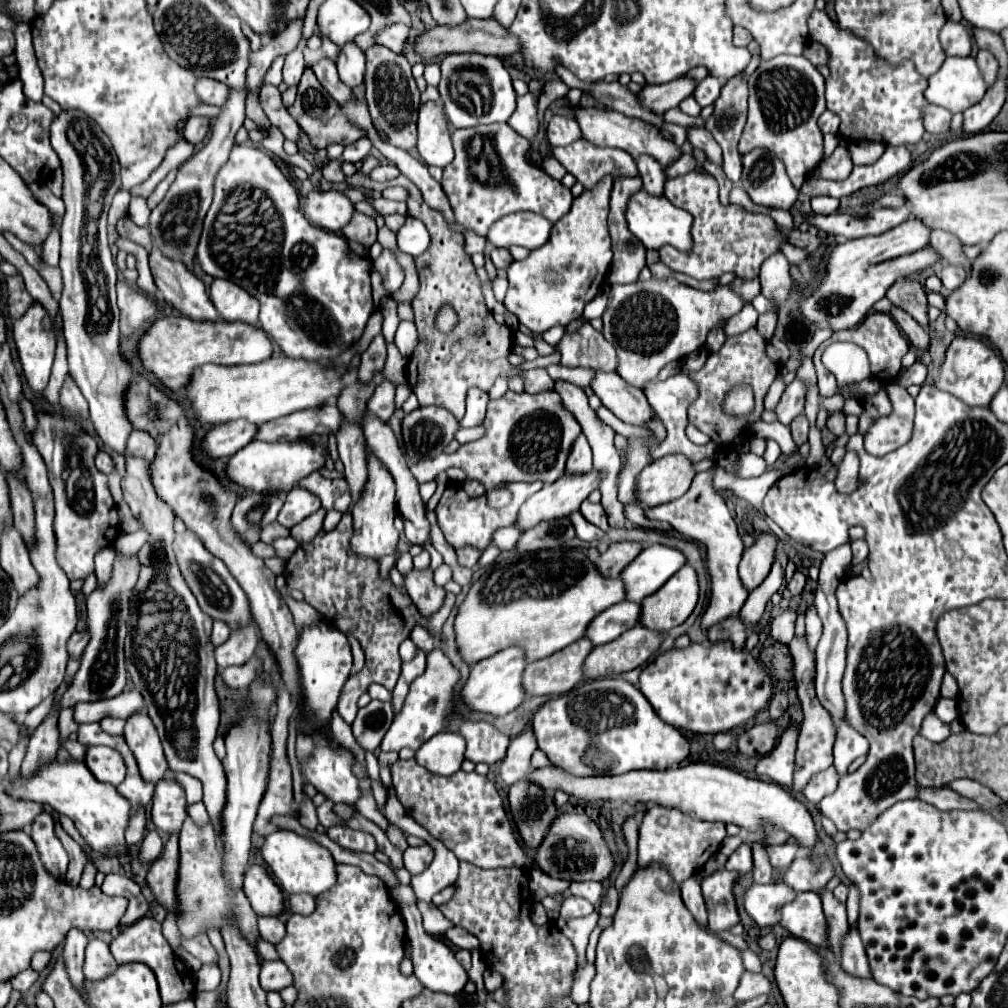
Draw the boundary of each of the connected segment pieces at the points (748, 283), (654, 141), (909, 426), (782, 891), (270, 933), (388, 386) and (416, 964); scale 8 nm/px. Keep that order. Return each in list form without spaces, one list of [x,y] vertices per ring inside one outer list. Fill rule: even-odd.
[[[735,278],[731,282],[731,286],[737,290],[737,294],[741,294],[745,298],[745,302],[751,302],[761,292],[759,278],[751,278],[751,280],[747,280],[747,278]]]
[[[579,108],[579,110],[575,110],[575,116],[577,116],[577,122],[581,126],[583,138],[589,138],[589,142],[593,142],[595,146],[621,148],[627,154],[631,154],[633,158],[637,158],[641,154],[649,154],[649,156],[657,158],[661,162],[661,166],[665,166],[671,160],[681,156],[679,148],[673,142],[665,140],[655,126],[643,124],[637,118],[627,118],[619,112],[607,112],[607,110],[599,110],[599,108]]]
[[[889,384],[887,394],[893,402],[893,414],[885,418],[885,426],[871,428],[865,436],[865,450],[873,456],[885,456],[887,452],[897,450],[909,440],[909,434],[913,430],[915,400],[899,384]]]
[[[775,882],[769,886],[757,886],[745,890],[743,908],[759,926],[775,926],[781,918],[781,906],[793,898],[793,890],[783,882]]]
[[[259,916],[257,926],[261,938],[271,944],[277,944],[285,936],[285,924],[281,924],[281,918],[277,916]]]
[[[381,382],[377,388],[375,388],[375,394],[369,398],[367,402],[367,410],[373,412],[377,418],[381,418],[383,422],[387,422],[391,418],[391,414],[395,412],[395,404],[393,404],[393,398],[395,398],[395,386],[391,382]]]
[[[415,904],[411,906],[401,906],[401,916],[405,918],[405,926],[407,926],[407,938],[411,940],[413,944],[413,974],[419,978],[419,982],[423,986],[427,986],[429,990],[435,990],[435,992],[445,992],[445,994],[459,994],[463,990],[463,986],[467,984],[469,976],[467,972],[463,970],[463,966],[457,962],[455,958],[455,952],[443,942],[443,940],[437,940],[433,936],[429,936],[423,926],[421,926],[421,916],[419,916],[419,910]]]

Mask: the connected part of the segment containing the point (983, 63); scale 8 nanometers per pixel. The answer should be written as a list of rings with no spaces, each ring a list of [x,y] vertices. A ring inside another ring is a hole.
[[[979,50],[979,54],[977,54],[977,64],[981,66],[981,72],[985,74],[985,80],[987,80],[989,86],[991,86],[991,84],[995,82],[997,70],[999,70],[997,58],[995,58],[991,52],[987,52],[987,50]]]

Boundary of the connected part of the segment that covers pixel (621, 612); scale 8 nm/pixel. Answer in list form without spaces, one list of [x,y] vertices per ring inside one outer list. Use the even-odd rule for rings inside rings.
[[[631,600],[619,602],[617,606],[611,606],[609,610],[605,610],[605,614],[593,620],[593,626],[589,626],[587,638],[595,646],[613,642],[623,632],[635,628],[639,620],[641,620],[641,604],[631,602]]]

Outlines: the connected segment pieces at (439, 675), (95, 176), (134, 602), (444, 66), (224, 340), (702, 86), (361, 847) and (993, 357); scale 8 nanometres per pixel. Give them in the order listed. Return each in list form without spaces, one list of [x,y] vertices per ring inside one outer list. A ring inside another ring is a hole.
[[[433,648],[427,654],[427,668],[421,676],[417,676],[411,682],[409,694],[403,702],[403,708],[395,714],[395,720],[391,728],[387,730],[383,742],[381,742],[381,752],[399,752],[401,748],[411,748],[417,750],[423,742],[427,742],[431,736],[439,734],[441,730],[445,732],[451,724],[451,718],[461,716],[459,710],[459,696],[457,696],[457,684],[459,684],[459,670],[451,664],[451,660],[439,650]]]
[[[65,110],[51,122],[51,146],[63,168],[65,216],[61,224],[61,272],[63,296],[59,300],[63,330],[67,340],[69,374],[89,402],[91,422],[101,442],[119,454],[125,452],[125,438],[133,426],[125,418],[121,398],[133,374],[129,360],[121,352],[119,308],[115,298],[117,266],[107,244],[107,212],[117,188],[121,188],[119,160],[109,136],[81,110]],[[103,180],[103,202],[93,204],[89,188]]]
[[[125,460],[127,472],[121,480],[123,500],[149,534],[149,540],[137,552],[141,570],[129,600],[125,640],[127,672],[135,690],[145,698],[147,714],[159,732],[169,768],[173,772],[195,776],[203,782],[203,802],[211,822],[217,822],[221,802],[225,802],[225,772],[221,770],[221,760],[213,752],[213,740],[219,726],[219,698],[215,694],[217,664],[213,662],[215,648],[209,642],[213,620],[199,608],[197,598],[193,598],[193,592],[181,576],[173,552],[175,516],[169,506],[153,494],[153,486],[149,486],[149,460]]]
[[[451,54],[439,62],[441,82],[439,94],[445,104],[445,112],[455,128],[471,128],[479,124],[507,122],[515,110],[515,90],[511,76],[501,58],[485,54]]]
[[[167,316],[153,322],[139,342],[139,356],[147,370],[151,370],[169,390],[185,390],[193,378],[195,368],[203,364],[255,364],[273,354],[273,342],[259,328],[245,322],[195,322],[185,316]]]
[[[707,76],[705,80],[699,82],[697,90],[693,92],[693,98],[697,100],[699,106],[709,106],[719,98],[719,92],[721,92],[721,82],[713,76]]]
[[[331,826],[327,836],[337,844],[357,850],[357,852],[375,852],[375,838],[363,830],[351,830],[349,826]]]
[[[957,336],[947,348],[945,362],[941,366],[939,378],[935,380],[935,386],[961,398],[969,406],[989,406],[989,402],[1003,384],[1003,376],[1005,376],[1003,362],[993,348],[989,348],[975,336]]]

